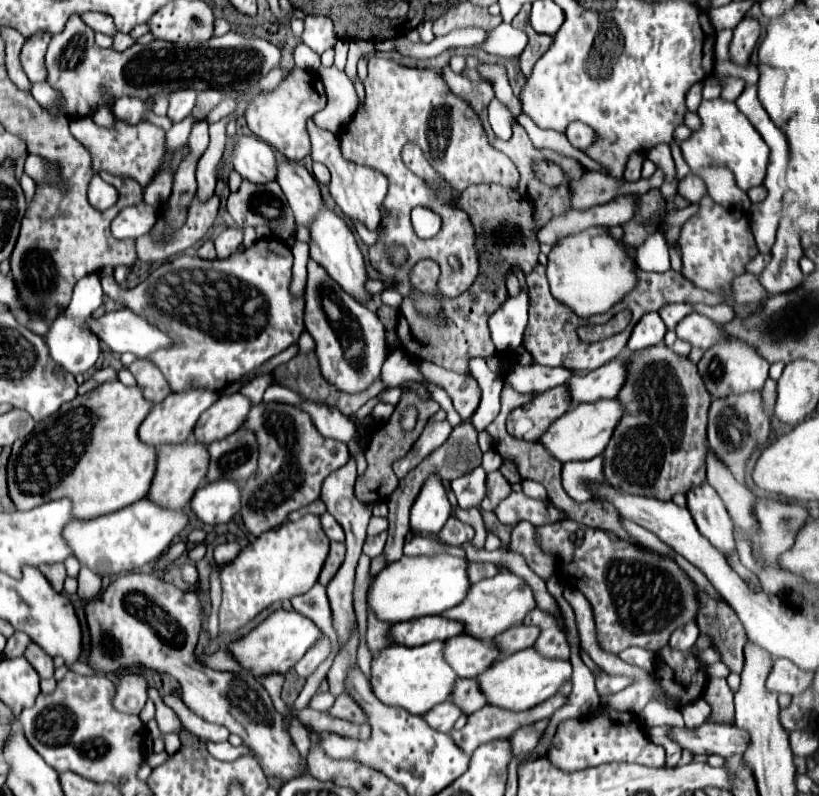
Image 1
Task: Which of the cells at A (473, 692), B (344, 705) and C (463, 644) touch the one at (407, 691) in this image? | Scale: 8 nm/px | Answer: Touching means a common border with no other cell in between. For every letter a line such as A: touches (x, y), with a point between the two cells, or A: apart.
A: touches (452, 688)
B: apart
C: touches (447, 662)

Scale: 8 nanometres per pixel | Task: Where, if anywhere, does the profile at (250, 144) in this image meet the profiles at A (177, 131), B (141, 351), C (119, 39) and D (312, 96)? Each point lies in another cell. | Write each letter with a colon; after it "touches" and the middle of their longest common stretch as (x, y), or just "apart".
A: apart
B: apart
C: apart
D: touches (265, 142)

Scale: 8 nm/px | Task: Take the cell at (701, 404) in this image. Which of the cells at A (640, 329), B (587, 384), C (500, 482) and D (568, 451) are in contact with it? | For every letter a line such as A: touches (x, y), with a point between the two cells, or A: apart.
A: touches (646, 346)
B: touches (625, 375)
C: apart
D: touches (615, 426)

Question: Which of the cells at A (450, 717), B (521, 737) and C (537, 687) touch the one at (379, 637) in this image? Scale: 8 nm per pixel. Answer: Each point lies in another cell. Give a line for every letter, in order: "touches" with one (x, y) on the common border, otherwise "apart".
A: apart
B: apart
C: apart

